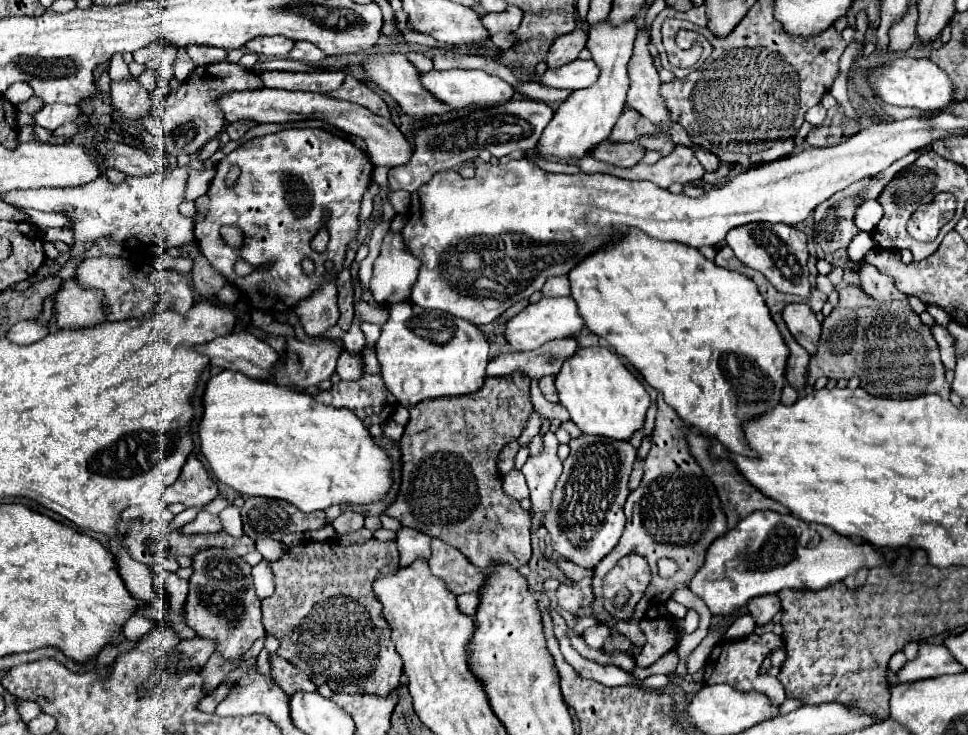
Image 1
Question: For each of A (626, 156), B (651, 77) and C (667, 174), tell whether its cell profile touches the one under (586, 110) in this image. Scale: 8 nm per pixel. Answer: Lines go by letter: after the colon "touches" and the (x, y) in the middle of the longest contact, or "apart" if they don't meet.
A: touches (597, 146)
B: touches (628, 67)
C: touches (582, 158)

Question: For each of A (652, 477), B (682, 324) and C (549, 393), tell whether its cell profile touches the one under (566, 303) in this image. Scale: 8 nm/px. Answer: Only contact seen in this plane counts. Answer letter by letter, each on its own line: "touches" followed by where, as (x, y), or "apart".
A: apart
B: touches (577, 311)
C: apart

